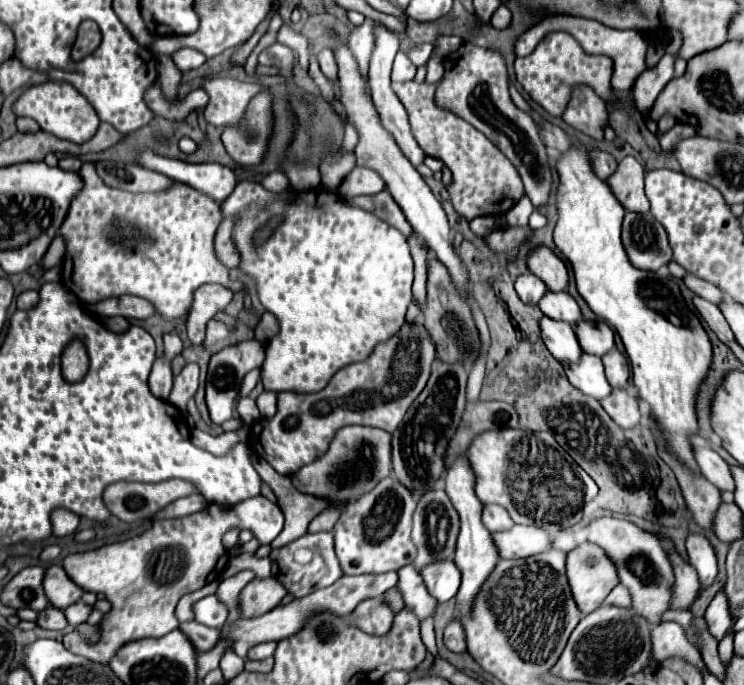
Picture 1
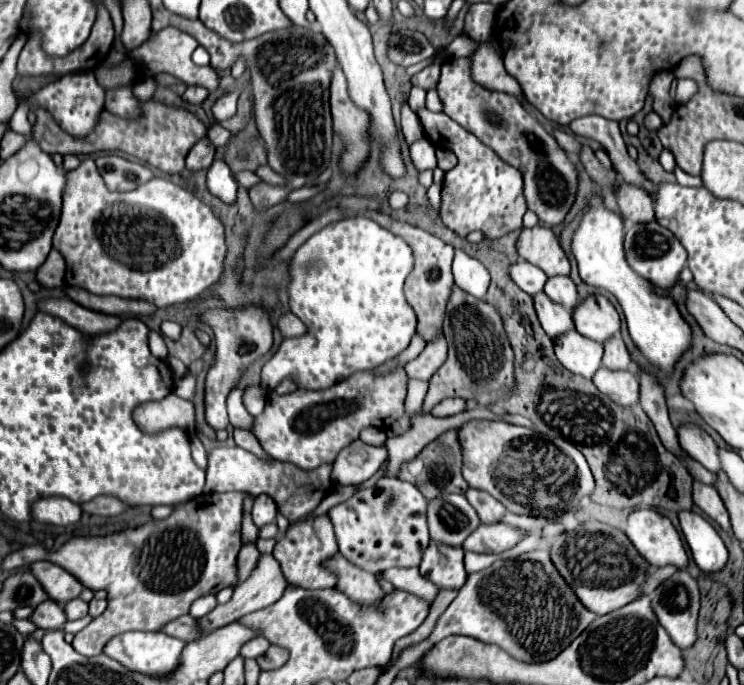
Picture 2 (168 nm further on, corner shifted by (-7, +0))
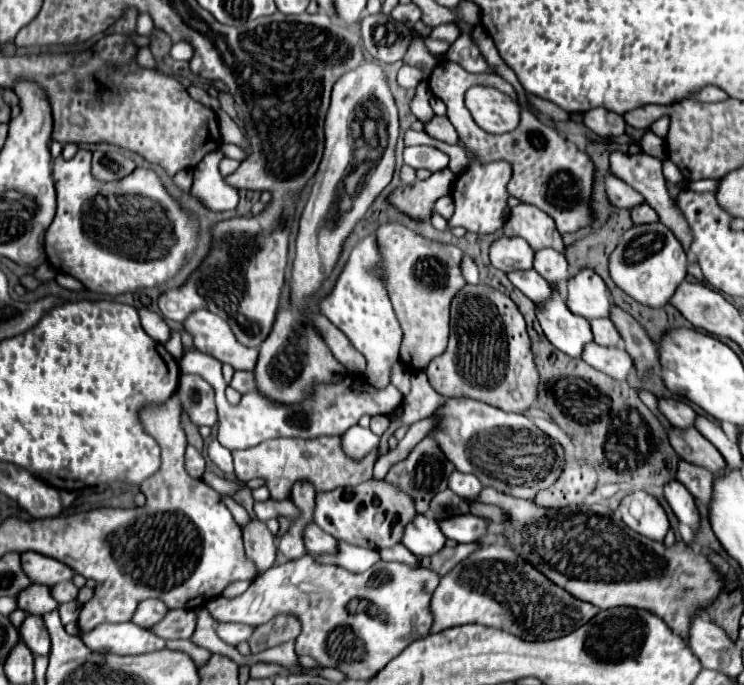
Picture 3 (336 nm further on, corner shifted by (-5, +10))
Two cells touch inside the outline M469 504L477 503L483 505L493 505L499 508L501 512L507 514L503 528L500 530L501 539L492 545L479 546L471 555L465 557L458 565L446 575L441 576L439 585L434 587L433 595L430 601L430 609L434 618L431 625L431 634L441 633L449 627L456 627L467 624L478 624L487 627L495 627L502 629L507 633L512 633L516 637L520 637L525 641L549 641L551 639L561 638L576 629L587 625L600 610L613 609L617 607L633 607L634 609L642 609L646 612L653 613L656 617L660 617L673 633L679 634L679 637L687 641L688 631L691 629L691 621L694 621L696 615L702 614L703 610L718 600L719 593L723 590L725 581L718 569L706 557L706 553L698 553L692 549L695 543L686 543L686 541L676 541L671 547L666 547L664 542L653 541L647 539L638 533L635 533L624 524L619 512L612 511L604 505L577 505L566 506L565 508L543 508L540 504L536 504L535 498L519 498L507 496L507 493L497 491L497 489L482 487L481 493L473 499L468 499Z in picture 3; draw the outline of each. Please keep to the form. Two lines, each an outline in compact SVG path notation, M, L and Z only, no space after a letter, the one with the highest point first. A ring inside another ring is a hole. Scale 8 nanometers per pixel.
M484 486L481 493L473 499L468 499L468 502L470 505L493 505L501 512L505 512L507 520L500 530L502 541L511 546L521 558L525 558L526 562L531 563L544 577L549 578L549 581L553 581L554 585L569 592L572 597L589 602L601 610L633 607L653 613L684 641L687 641L691 621L718 600L719 593L725 585L722 575L706 557L706 553L698 553L692 549L695 543L681 540L676 541L671 547L666 547L664 542L647 539L632 531L624 524L619 512L612 511L604 505L588 507L581 504L565 508L543 508L536 504L535 498L507 496L507 493Z
M502 540L492 545L479 546L479 549L465 557L449 573L441 576L439 585L434 587L430 609L434 618L431 634L441 633L449 627L478 624L502 629L530 642L564 637L582 625L587 625L601 610L589 602L572 597L569 592L554 585L553 581L544 577Z

